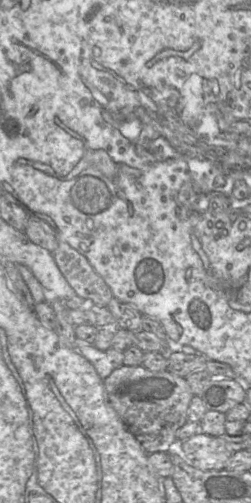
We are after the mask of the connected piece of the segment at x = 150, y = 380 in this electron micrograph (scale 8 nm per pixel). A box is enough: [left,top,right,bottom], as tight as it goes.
[103,365,194,454]

